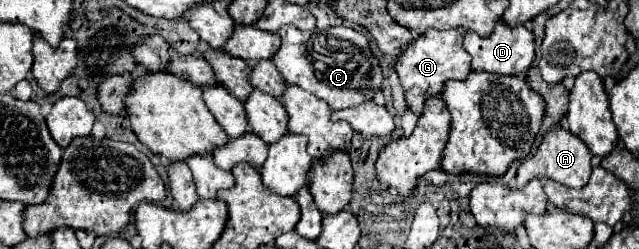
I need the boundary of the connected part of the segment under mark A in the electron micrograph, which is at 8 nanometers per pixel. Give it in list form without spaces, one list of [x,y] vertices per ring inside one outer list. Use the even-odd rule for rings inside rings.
[[[556,125],[556,129],[550,129],[542,137],[538,151],[520,163],[516,187],[526,185],[534,177],[542,177],[542,179],[554,179],[566,187],[574,187],[574,189],[578,187],[580,189],[588,183],[590,171],[592,171],[592,153],[590,153],[588,145],[584,145],[578,137],[574,137],[574,133],[570,133],[562,125]]]

